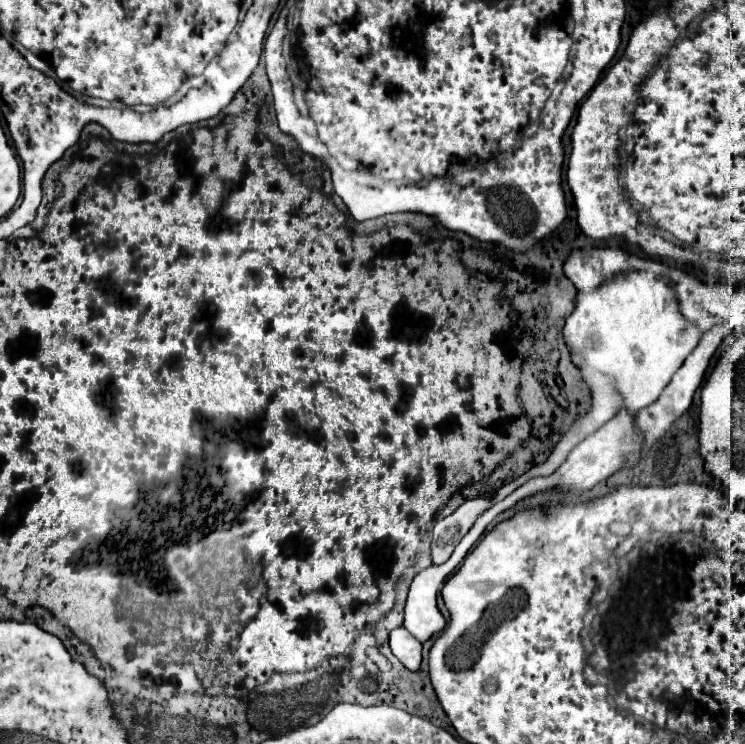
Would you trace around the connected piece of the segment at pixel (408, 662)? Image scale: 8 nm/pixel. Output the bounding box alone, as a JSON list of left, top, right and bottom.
[390,627,422,671]

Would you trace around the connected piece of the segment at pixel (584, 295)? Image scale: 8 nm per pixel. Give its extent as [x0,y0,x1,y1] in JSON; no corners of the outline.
[564,271,700,411]

